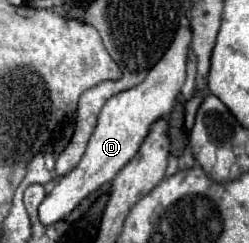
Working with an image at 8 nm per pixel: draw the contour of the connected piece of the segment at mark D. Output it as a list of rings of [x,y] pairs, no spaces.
[[[179,27],[171,47],[161,57],[161,61],[147,73],[145,81],[127,91],[113,95],[105,103],[105,107],[99,113],[97,127],[89,139],[83,159],[71,173],[63,175],[59,179],[55,189],[39,205],[39,219],[43,225],[53,225],[53,223],[65,219],[89,193],[99,189],[103,183],[109,183],[135,157],[135,153],[137,153],[139,145],[143,143],[145,135],[149,133],[151,125],[159,117],[165,117],[171,113],[175,97],[185,81],[185,61],[187,61],[189,43],[191,43],[191,29]]]

